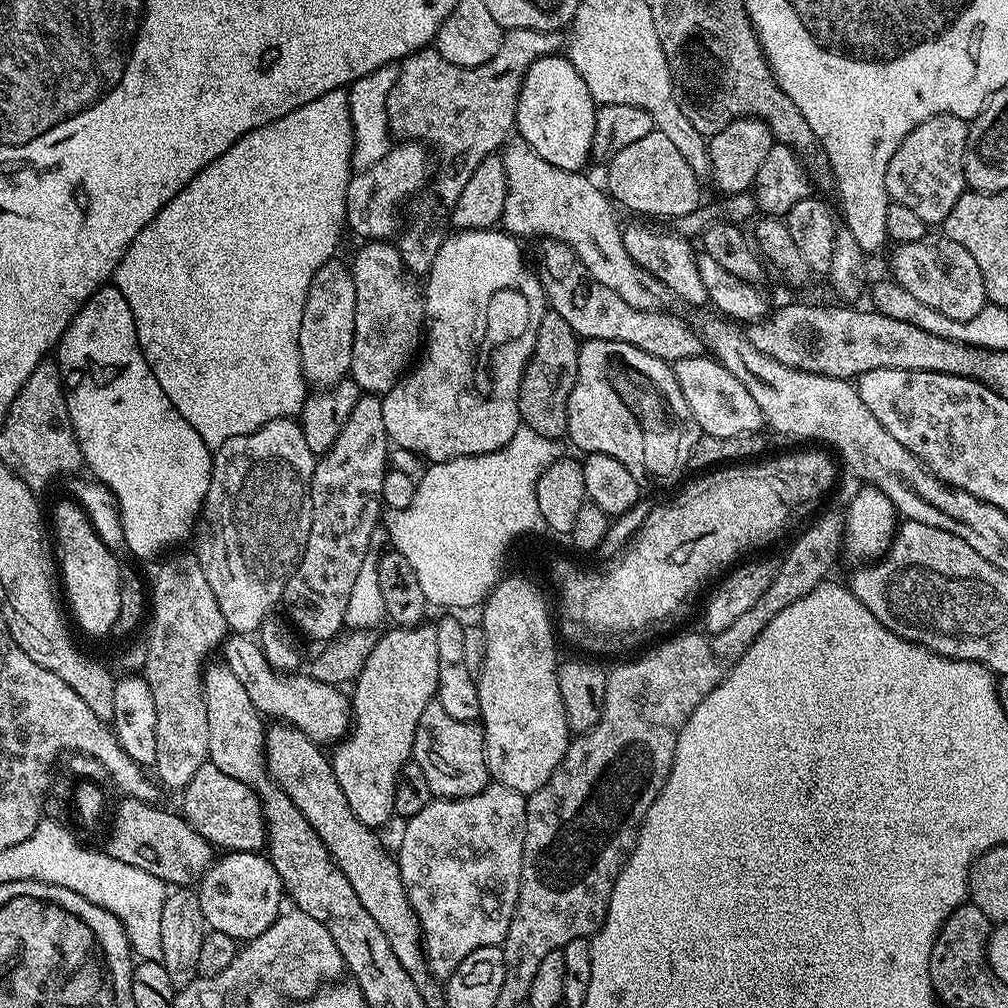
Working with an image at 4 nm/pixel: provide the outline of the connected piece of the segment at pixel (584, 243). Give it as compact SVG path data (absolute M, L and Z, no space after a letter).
M519 138L509 139L502 155L508 183L503 231L517 238L540 236L569 244L594 279L602 282L602 286L610 286L618 298L630 302L630 306L638 310L655 312L667 309L667 304L673 303L672 292L666 290L654 274L646 274L646 270L626 254L626 246L622 246L622 224L616 221L617 209L601 185L599 188L590 177L584 176L588 174L583 171L571 172L550 166L542 154Z

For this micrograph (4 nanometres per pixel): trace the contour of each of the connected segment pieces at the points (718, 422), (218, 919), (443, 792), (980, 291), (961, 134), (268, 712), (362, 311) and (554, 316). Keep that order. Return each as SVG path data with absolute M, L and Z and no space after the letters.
M701 354L677 360L674 364L674 371L678 378L678 386L682 386L686 406L690 406L690 414L694 414L694 422L703 435L728 440L732 436L742 437L759 433L765 427L762 410L758 410L758 402L750 398L750 390L746 390L746 386L742 386L742 382L738 382L738 378L734 378L734 374L730 374L730 370L726 370L726 366L722 366L720 361L711 355Z
M228 852L208 867L208 871L198 881L202 914L205 916L207 927L214 933L221 932L221 937L237 942L247 942L258 934L265 932L268 927L282 914L280 903L285 903L286 893L278 878L278 870L268 861L267 855L260 852Z
M433 702L422 710L422 718L418 718L418 730L414 734L412 760L422 766L422 774L426 774L426 782L430 782L430 790L436 798L459 798L473 796L487 788L490 783L488 763L484 757L484 729L479 723L458 722L458 718L450 718L446 710L442 710L439 702Z
M929 234L918 238L918 242L898 244L891 250L891 279L900 284L906 294L914 294L914 298L930 310L938 310L938 314L946 314L946 318L969 320L989 303L978 262L974 262L970 253L948 236Z
M938 114L934 118L926 118L922 126L914 126L910 134L894 150L894 158L890 158L890 166L886 166L886 190L889 201L906 206L922 218L922 222L929 226L943 225L946 214L954 210L954 202L958 202L960 195L966 191L964 179L964 156L968 152L969 121L958 118L954 114Z
M248 634L229 635L222 645L223 652L223 663L234 670L238 682L242 682L246 694L250 694L250 702L254 702L256 709L265 717L291 724L321 746L335 745L347 736L352 722L352 705L349 697L340 693L343 691L337 685L317 680L312 674L285 674L273 668L264 657L259 643Z
M383 240L364 242L359 245L356 257L350 260L352 277L354 278L354 350L352 351L352 370L350 379L353 380L364 394L383 394L395 386L409 371L416 347L421 347L422 333L426 328L426 300L422 288L415 284L413 277L404 267L400 251L395 243Z
M545 311L542 322L538 322L538 338L534 342L532 357L524 367L522 382L518 390L520 423L525 428L542 434L542 438L558 440L568 434L568 399L574 390L578 374L578 354L581 341L575 330L562 318L562 314Z

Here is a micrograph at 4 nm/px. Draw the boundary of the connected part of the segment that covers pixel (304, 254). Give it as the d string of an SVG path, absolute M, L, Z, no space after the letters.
M335 88L330 94L322 94L322 98L314 98L314 102L306 102L306 106L298 106L298 110L290 110L282 118L262 126L258 130L250 130L226 154L214 158L210 166L206 166L186 187L162 210L149 224L130 242L126 254L122 254L122 262L118 262L114 286L122 290L122 298L130 302L130 314L134 314L134 326L138 334L138 342L154 378L158 378L158 386L166 390L166 398L194 426L198 438L206 442L209 450L215 450L235 436L250 434L262 426L275 420L286 420L299 417L300 409L306 399L306 381L302 370L302 358L298 350L298 330L302 326L302 310L306 306L306 294L310 290L310 282L314 274L318 274L318 266L333 259L336 247L340 244L340 235L345 235L346 221L346 186L349 178L354 175L352 167L352 115L350 102L345 89Z

